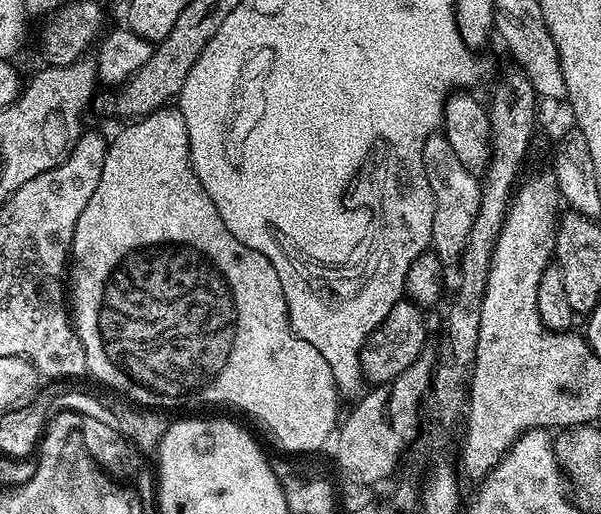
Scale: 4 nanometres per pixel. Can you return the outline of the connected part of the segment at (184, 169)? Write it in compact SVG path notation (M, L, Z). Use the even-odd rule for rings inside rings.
M165 105L126 124L127 127L115 139L109 140L104 157L104 173L100 173L100 182L88 205L84 205L80 221L76 221L74 243L70 246L68 303L72 308L72 322L80 337L80 345L84 345L89 378L99 379L104 386L123 391L128 398L135 399L135 404L145 405L150 409L171 409L170 407L182 407L185 403L227 403L228 406L239 407L240 410L255 415L260 422L266 423L267 429L278 438L278 443L284 450L320 450L329 439L331 442L335 434L336 424L340 419L340 395L334 386L328 361L320 357L320 349L316 349L316 345L308 345L308 341L301 339L291 329L280 277L272 261L264 257L264 253L248 249L244 241L236 241L236 237L228 233L228 225L220 221L220 213L212 197L208 197L204 185L200 185L194 172L188 145L188 125L184 125L184 117L177 106Z

